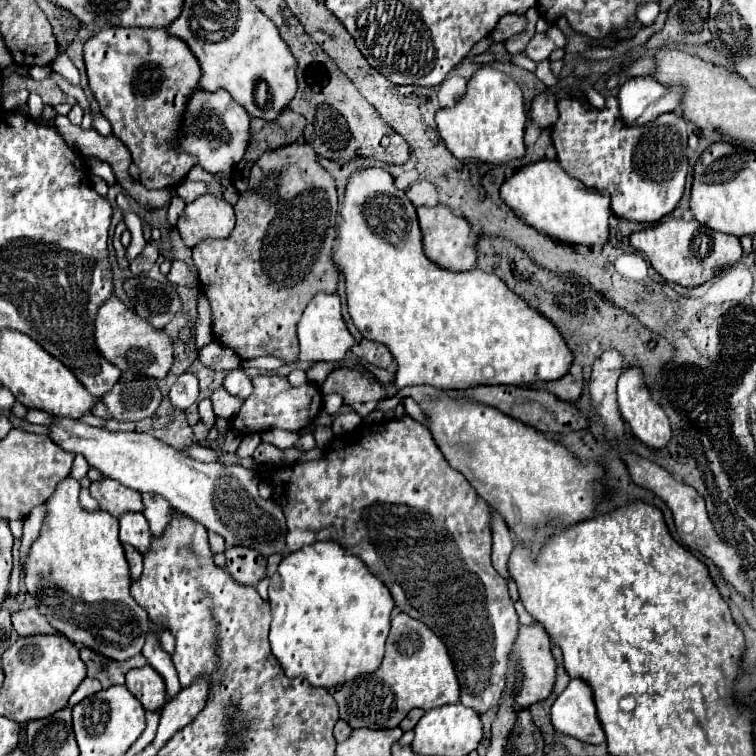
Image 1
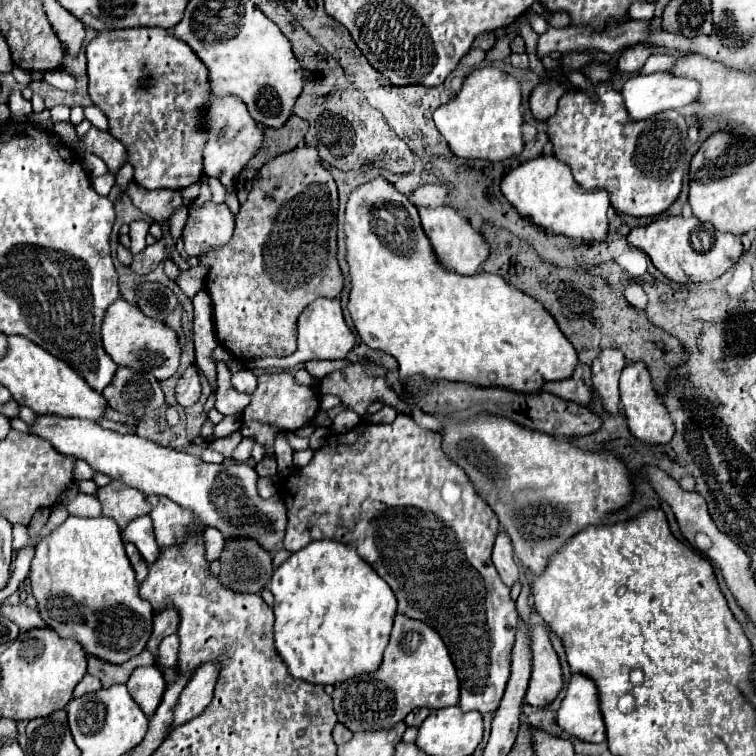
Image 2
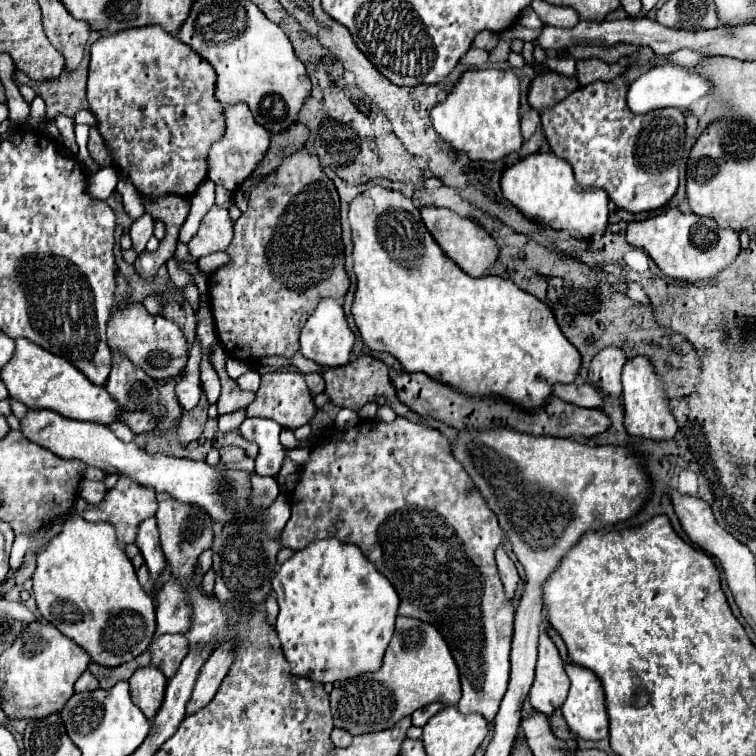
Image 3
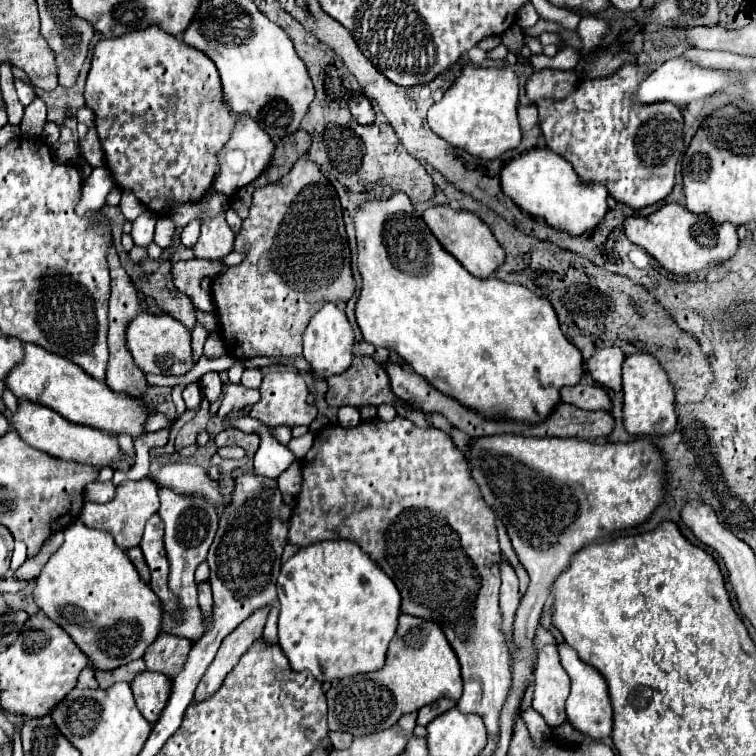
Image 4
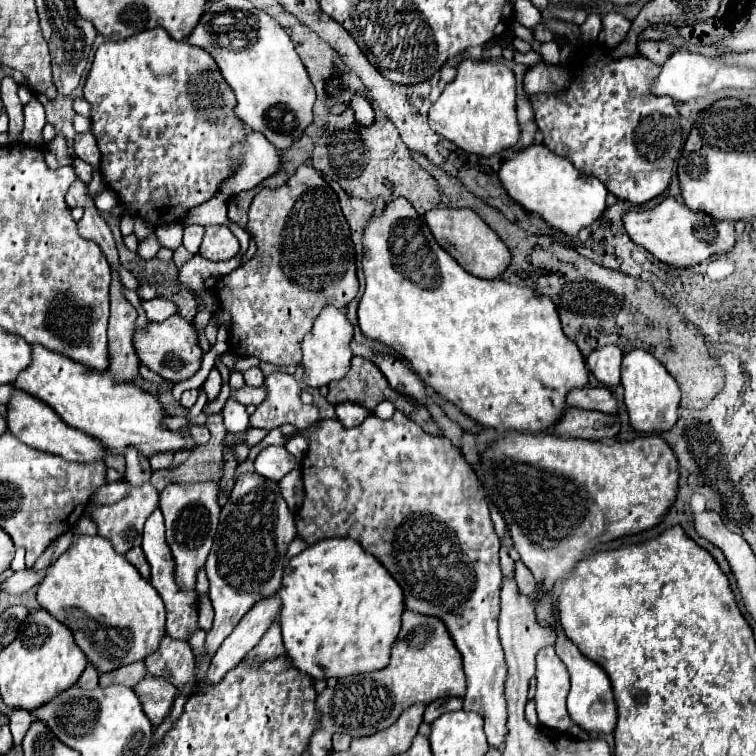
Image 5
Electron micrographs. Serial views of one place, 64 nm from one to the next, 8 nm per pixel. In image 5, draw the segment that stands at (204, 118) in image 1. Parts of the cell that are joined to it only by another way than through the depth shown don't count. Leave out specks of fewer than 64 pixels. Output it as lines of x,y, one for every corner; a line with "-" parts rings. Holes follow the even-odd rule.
250,130
246,144
238,144
234,152
240,152
242,166
236,176
228,178
222,184
220,192
224,192
226,196
236,196
244,190
252,190
260,182
280,172
280,152
260,132

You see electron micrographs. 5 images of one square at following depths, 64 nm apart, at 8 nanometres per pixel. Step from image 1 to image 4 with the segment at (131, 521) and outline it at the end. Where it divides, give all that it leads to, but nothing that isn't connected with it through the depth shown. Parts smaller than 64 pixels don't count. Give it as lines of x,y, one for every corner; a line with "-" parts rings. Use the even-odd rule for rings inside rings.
154,514
146,524
140,548
152,570
152,580
150,580
152,590
158,594
158,598
162,600
164,608
168,608
168,612
176,612
180,604
176,604
176,600
172,600
172,592
168,592
168,558
164,556
162,536
164,536
164,524
160,516

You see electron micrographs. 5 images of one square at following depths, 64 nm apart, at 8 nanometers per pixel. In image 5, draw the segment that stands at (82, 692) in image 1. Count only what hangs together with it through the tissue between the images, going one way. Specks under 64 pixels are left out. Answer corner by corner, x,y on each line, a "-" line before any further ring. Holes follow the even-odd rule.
88,664
86,670
82,672
80,680
78,680
78,686
80,686
80,688
86,688
86,690
92,690
92,688
98,686
98,676
100,676
98,670
96,670
92,664

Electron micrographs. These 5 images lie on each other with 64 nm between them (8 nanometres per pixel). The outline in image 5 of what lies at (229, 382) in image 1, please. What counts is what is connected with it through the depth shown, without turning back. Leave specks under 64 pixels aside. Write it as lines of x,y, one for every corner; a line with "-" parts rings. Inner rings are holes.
250,368
244,372
246,386
262,386
264,384
264,374
260,368

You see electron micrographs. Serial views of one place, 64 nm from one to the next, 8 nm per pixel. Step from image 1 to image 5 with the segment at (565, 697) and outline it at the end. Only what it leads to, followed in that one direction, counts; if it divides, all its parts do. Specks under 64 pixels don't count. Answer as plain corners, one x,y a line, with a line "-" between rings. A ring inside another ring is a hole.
564,632
558,634
558,640
554,646
556,646
556,654
560,656
560,660
568,666
568,672
572,678
572,688
568,694
570,718
590,734
610,734
616,726
618,712
616,712
616,702
614,702
612,684
610,684
608,674
604,670
600,670
600,666
596,666
594,660
586,658
578,650
578,646
566,638

